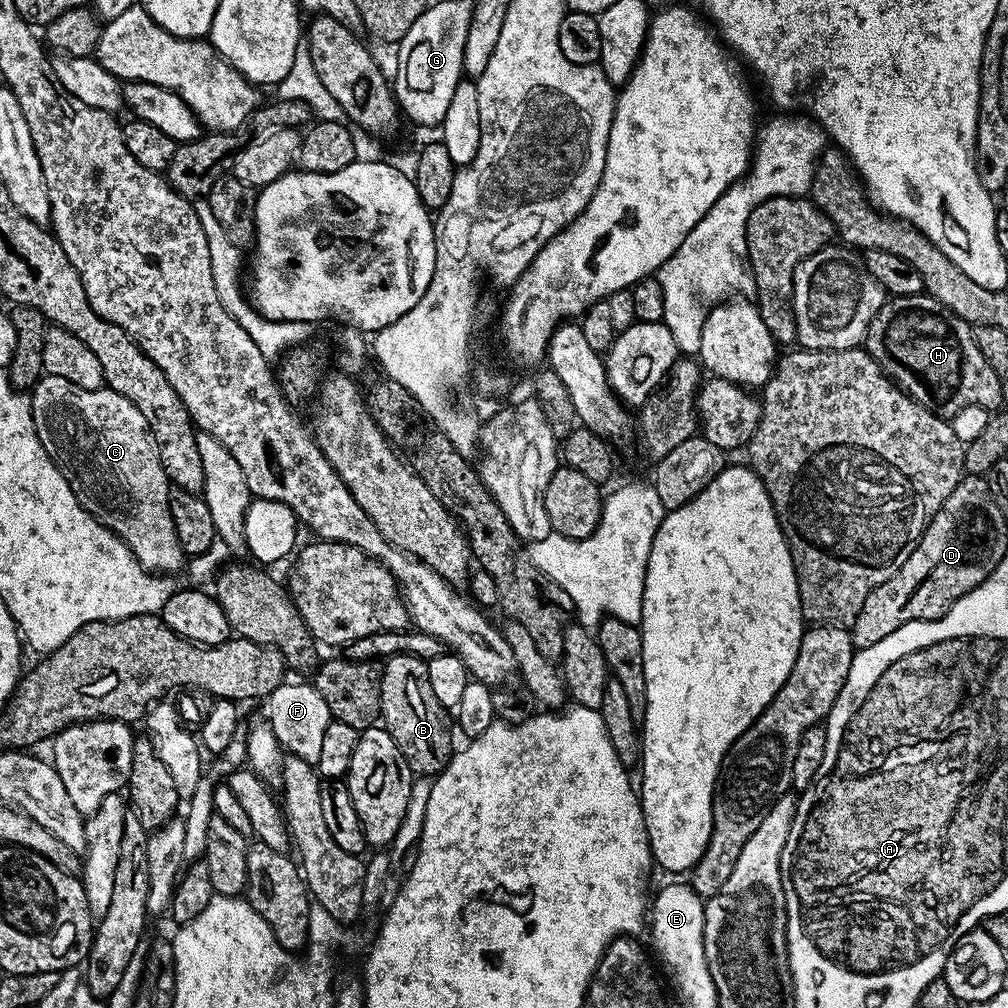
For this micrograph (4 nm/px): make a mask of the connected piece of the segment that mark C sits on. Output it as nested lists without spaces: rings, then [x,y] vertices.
[[[47,374],[41,376],[35,388],[31,389],[30,399],[32,401],[32,417],[34,418],[36,433],[46,450],[46,454],[59,466],[61,474],[68,479],[68,485],[74,490],[78,502],[88,513],[95,516],[96,521],[104,525],[105,528],[111,530],[135,554],[140,565],[147,568],[148,571],[157,574],[172,574],[168,572],[178,571],[183,564],[185,567],[186,553],[178,542],[178,534],[174,530],[174,518],[170,514],[170,502],[168,501],[170,481],[160,461],[160,449],[156,446],[156,437],[152,429],[148,427],[148,420],[142,414],[142,410],[138,410],[134,406],[134,402],[130,402],[125,396],[115,392],[113,388],[105,386],[98,390],[82,390],[82,386],[74,386],[74,382],[66,382],[66,378],[58,378]]]

